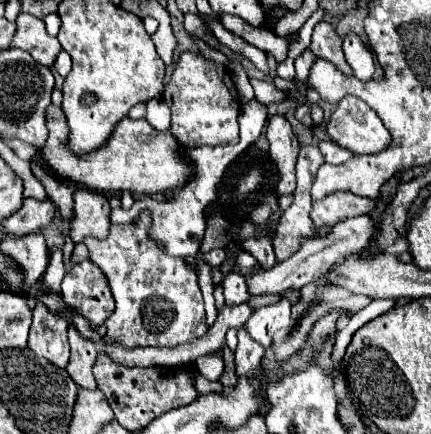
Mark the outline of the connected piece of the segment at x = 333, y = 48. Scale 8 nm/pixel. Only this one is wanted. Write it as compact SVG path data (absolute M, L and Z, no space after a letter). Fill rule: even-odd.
M320 22L316 28L314 28L314 34L312 34L312 44L310 44L310 50L318 56L318 58L324 58L328 62L332 62L338 70L342 70L346 76L352 76L352 68L348 66L344 54L342 54L342 40L338 38L334 26L326 24L326 22Z

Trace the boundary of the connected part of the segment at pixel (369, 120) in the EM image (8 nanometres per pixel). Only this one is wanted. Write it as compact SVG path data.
M344 96L322 128L334 144L354 154L378 154L392 140L376 112L356 96Z

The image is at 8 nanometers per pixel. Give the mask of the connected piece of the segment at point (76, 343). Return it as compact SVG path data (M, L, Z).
M72 326L68 328L68 340L70 340L70 362L66 366L70 378L86 390L96 390L96 380L92 376L92 366L96 360L96 346L92 342L84 342Z

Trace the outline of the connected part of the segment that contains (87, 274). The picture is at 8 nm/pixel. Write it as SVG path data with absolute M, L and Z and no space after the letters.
M92 260L74 264L64 276L60 292L66 302L72 302L72 306L92 322L92 326L102 326L114 310L108 280Z

